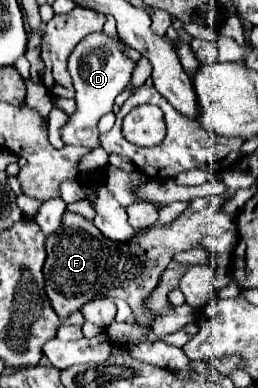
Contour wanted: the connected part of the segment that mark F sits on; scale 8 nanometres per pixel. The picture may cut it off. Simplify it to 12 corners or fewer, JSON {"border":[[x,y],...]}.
{"border":[[226,196],[196,198],[134,244],[66,212],[46,238],[46,296],[60,318],[102,296],[152,326],[146,300],[174,252],[204,248]]}

